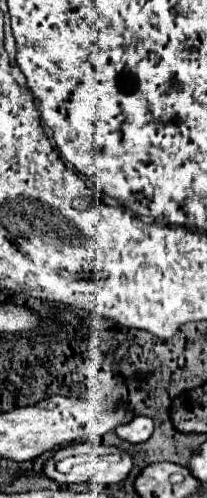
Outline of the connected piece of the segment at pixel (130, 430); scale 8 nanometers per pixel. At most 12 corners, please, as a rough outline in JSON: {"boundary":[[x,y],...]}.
{"boundary":[[137,415],[115,433],[129,443],[145,443],[153,435],[151,417]]}

